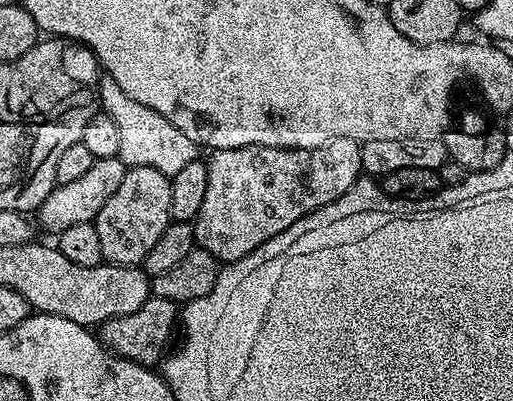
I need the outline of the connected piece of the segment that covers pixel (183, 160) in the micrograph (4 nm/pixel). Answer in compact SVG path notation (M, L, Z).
M111 77L101 78L100 105L105 113L116 119L116 127L120 127L120 151L117 156L127 167L156 167L156 171L172 178L187 163L199 160L199 145L192 143L180 127L168 123L160 111L152 111L152 107L144 107L144 103L136 103L136 99L128 99L128 95L120 91L120 83Z

